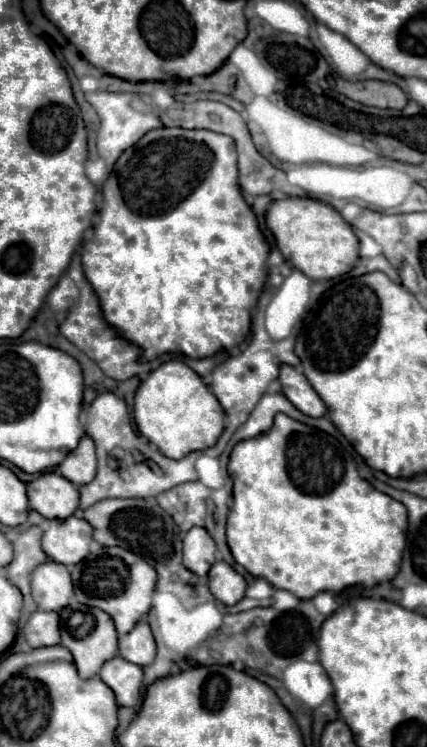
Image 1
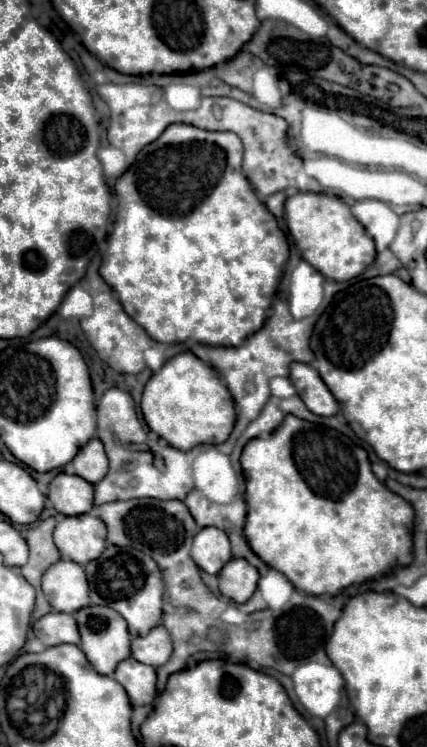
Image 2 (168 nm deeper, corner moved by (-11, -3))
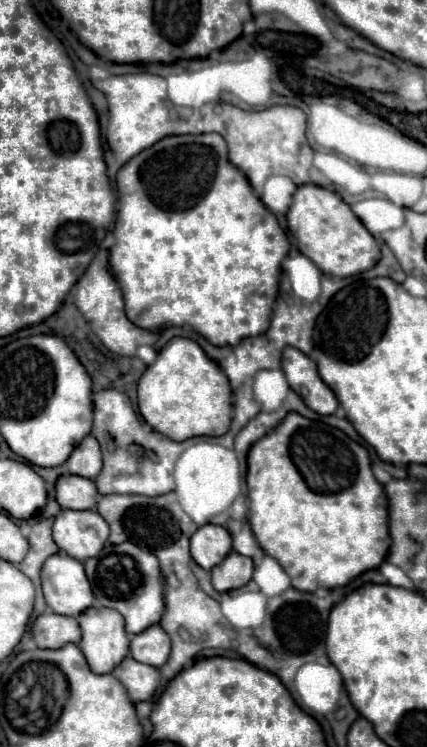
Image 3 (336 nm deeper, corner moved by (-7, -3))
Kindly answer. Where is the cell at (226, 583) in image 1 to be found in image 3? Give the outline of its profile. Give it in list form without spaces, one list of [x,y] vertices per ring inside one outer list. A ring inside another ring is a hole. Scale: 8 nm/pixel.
[[[230,552],[220,566],[212,568],[212,586],[218,592],[230,592],[246,586],[252,578],[254,564],[250,558]]]

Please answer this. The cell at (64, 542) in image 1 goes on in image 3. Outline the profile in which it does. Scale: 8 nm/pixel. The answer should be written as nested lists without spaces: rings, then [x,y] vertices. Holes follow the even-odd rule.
[[[62,510],[54,518],[52,536],[62,552],[82,562],[104,548],[108,524],[96,510]]]

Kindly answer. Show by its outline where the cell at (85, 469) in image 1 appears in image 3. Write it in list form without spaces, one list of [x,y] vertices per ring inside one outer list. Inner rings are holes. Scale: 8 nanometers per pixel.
[[[86,436],[84,442],[80,442],[80,446],[76,446],[76,450],[70,454],[70,458],[66,460],[66,466],[70,474],[78,474],[94,480],[102,470],[102,454],[96,438]]]

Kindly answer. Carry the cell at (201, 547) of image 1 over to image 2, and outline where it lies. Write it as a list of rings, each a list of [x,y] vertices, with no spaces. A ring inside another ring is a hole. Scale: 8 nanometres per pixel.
[[[202,528],[194,536],[190,554],[204,572],[218,574],[218,570],[232,558],[230,540],[220,528]]]

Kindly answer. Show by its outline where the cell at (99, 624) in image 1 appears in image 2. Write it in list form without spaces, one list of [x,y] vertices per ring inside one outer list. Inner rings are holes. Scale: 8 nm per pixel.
[[[86,606],[74,612],[72,616],[76,618],[80,636],[82,636],[80,650],[84,650],[88,662],[98,674],[112,676],[118,662],[130,656],[130,634],[128,634],[124,618],[120,618],[120,614],[116,614],[116,610],[112,610],[110,606]]]

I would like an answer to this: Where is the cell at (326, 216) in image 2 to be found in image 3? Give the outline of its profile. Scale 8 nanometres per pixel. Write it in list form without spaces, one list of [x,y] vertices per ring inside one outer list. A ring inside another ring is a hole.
[[[314,184],[300,186],[292,198],[286,220],[300,252],[328,276],[354,276],[372,268],[380,260],[380,248],[374,236],[368,234],[364,224],[352,214],[350,206],[332,190]]]

